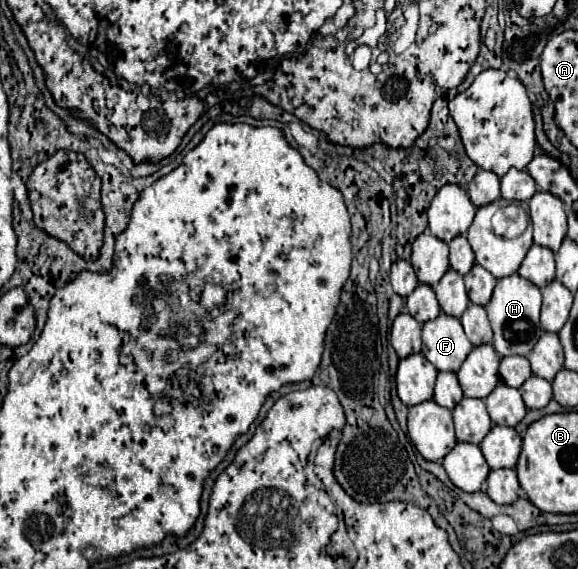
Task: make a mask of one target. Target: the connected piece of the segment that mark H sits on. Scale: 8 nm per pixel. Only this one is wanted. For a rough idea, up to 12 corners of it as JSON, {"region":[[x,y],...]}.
{"region":[[499,278],[485,306],[493,348],[525,356],[541,338],[541,292]]}

